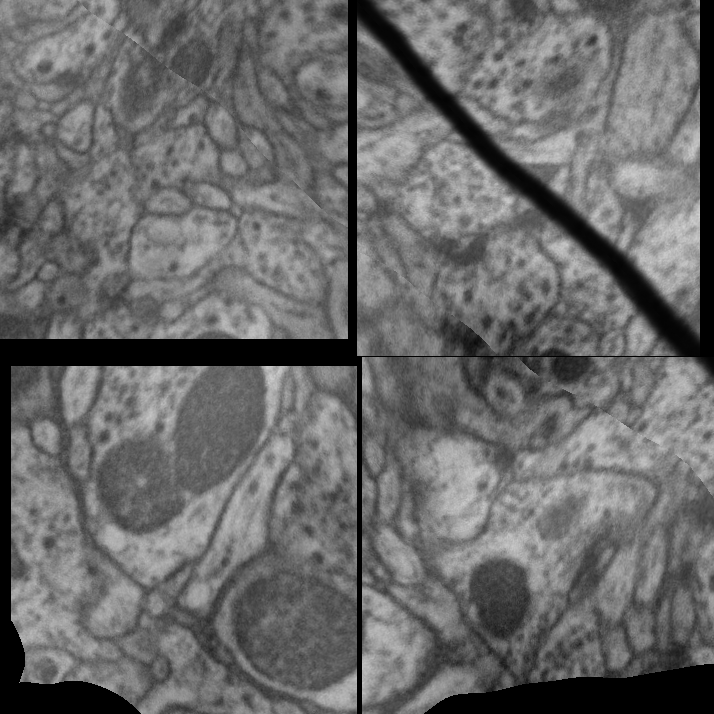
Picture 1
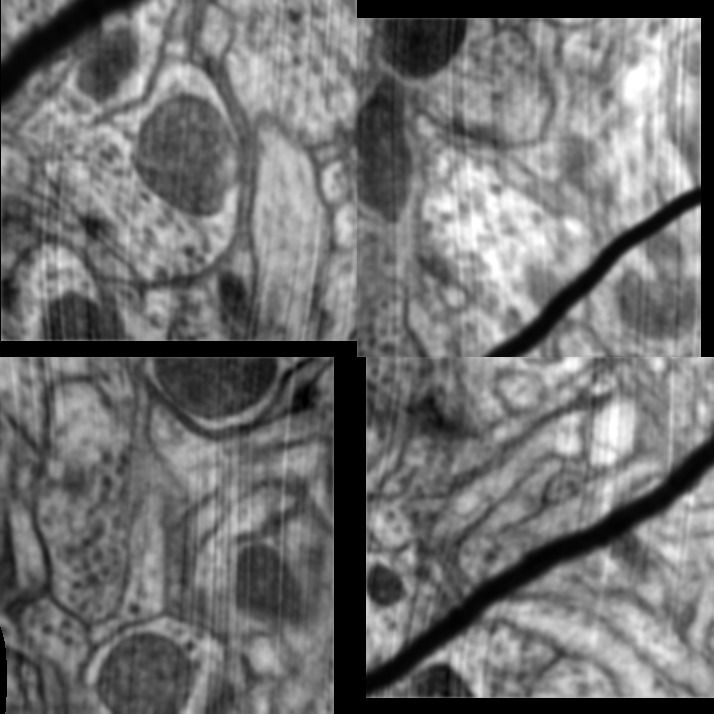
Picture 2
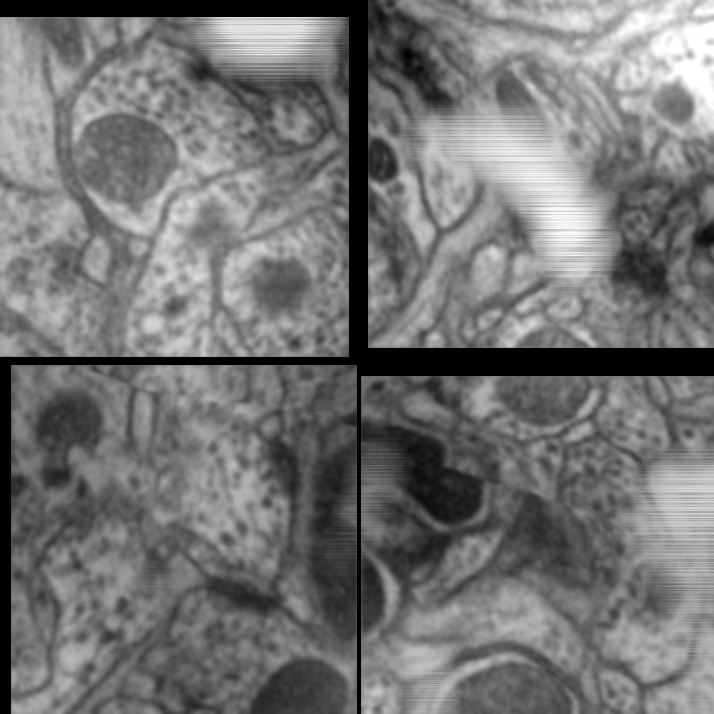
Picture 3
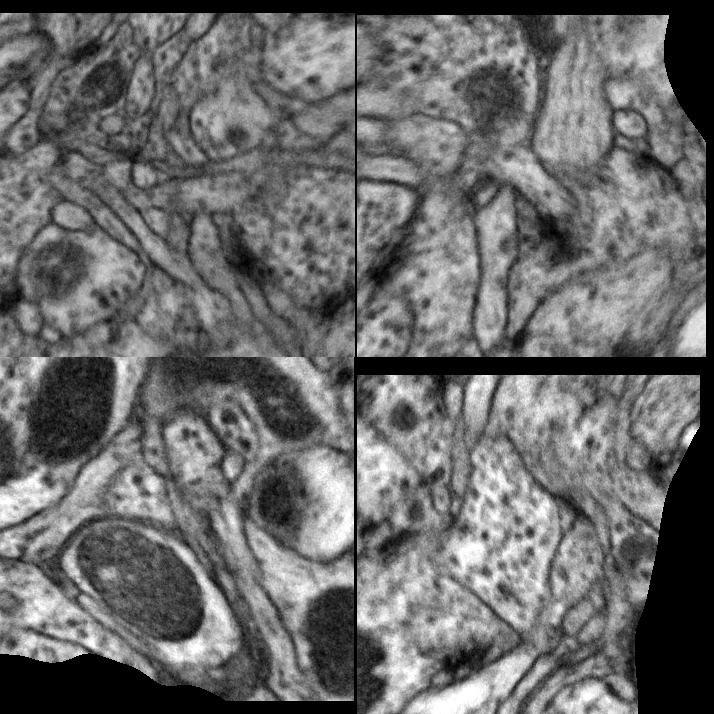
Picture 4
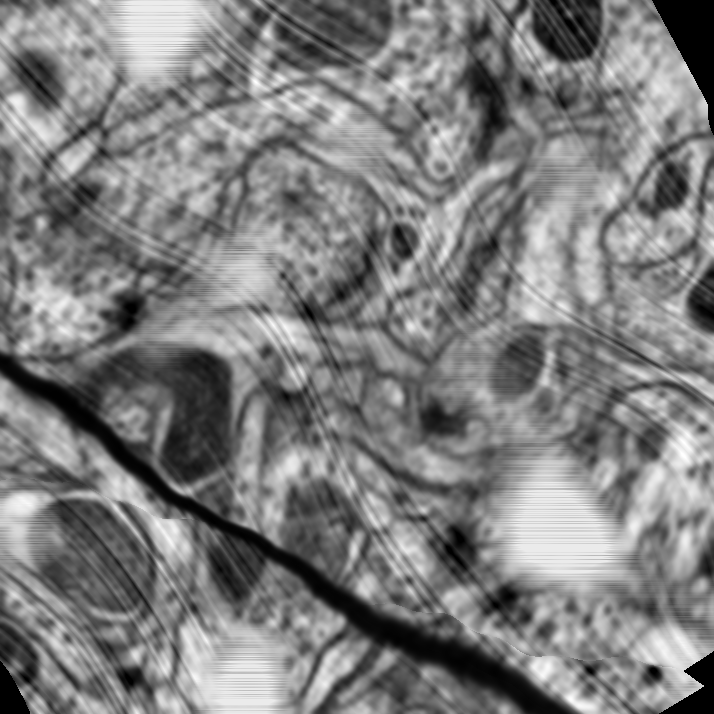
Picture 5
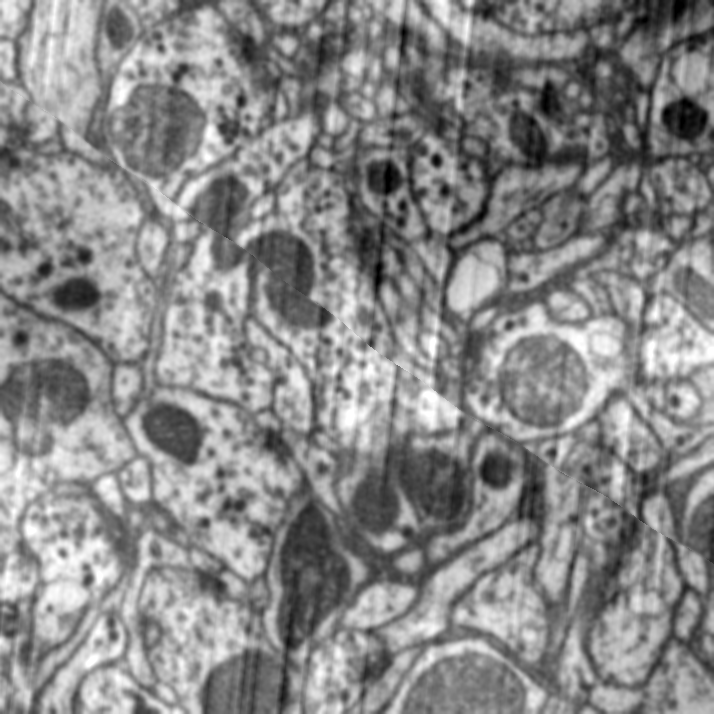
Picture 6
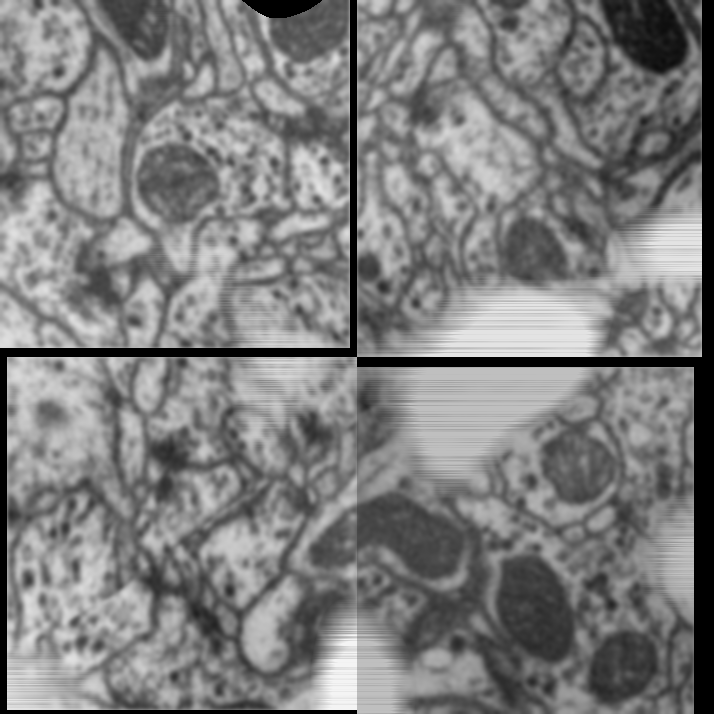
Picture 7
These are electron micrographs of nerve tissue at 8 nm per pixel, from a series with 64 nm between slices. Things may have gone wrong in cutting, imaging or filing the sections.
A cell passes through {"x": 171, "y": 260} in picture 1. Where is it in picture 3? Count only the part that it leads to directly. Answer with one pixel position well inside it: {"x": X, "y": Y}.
{"x": 523, "y": 389}

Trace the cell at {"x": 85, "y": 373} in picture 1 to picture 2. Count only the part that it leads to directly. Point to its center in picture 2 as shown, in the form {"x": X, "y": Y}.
{"x": 30, "y": 567}

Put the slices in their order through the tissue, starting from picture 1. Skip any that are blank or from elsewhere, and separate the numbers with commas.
1, 4, 7, 5, 3, 2, 6

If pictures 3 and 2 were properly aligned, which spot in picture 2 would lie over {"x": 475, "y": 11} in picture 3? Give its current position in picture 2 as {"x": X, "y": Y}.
{"x": 556, "y": 607}

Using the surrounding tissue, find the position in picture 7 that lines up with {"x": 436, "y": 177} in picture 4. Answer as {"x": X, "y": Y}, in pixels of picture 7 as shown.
{"x": 212, "y": 273}

